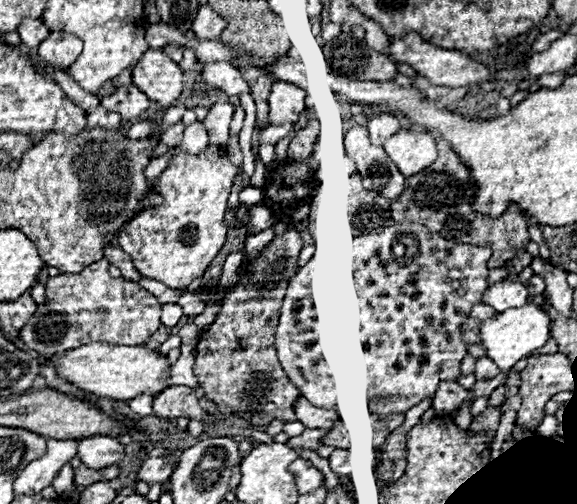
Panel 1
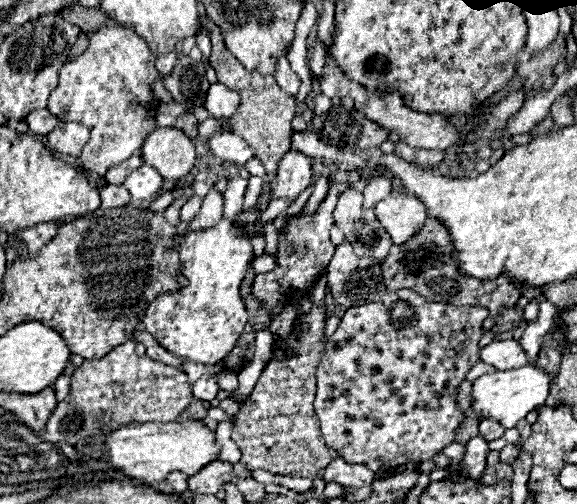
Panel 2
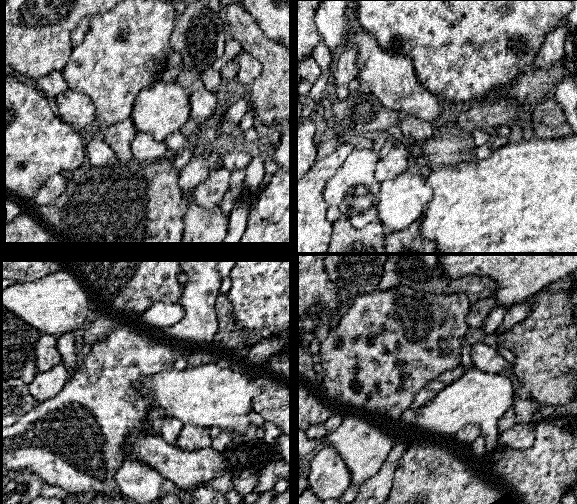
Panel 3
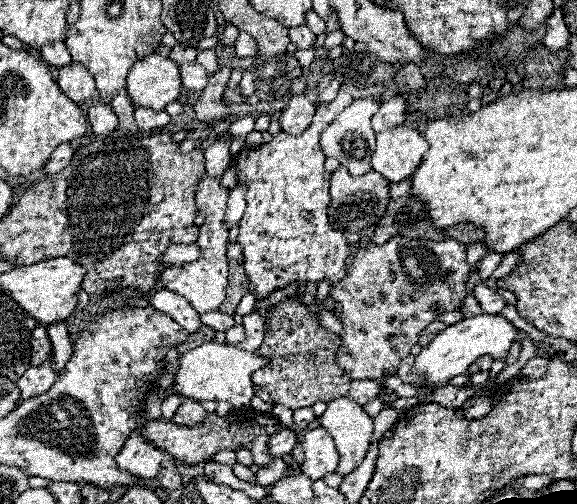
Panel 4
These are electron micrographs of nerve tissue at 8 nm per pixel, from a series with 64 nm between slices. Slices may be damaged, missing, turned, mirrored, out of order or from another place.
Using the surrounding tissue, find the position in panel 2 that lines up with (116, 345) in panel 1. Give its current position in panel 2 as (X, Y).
(146, 427)

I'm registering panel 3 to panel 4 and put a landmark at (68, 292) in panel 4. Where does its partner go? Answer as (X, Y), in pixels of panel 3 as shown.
(78, 305)

